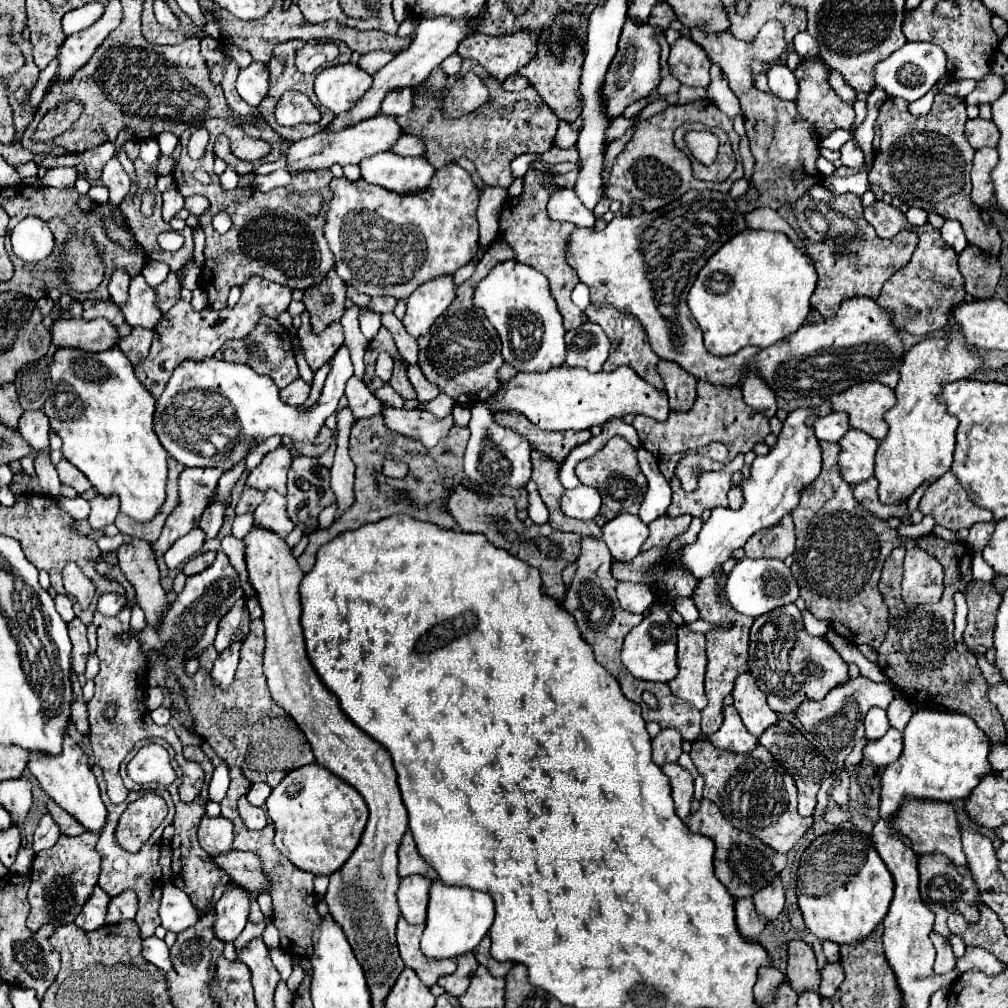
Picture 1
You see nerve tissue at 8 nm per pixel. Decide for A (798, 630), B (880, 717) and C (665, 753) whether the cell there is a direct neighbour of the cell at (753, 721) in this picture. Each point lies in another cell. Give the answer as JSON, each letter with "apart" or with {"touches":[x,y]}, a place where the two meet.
{"A":{"touches":[764,694]},"B":"apart","C":"apart"}

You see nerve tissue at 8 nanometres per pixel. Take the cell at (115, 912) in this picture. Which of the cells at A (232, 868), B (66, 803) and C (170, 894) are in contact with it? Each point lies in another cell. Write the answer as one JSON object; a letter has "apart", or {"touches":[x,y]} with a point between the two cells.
{"A":"apart","B":"apart","C":"apart"}

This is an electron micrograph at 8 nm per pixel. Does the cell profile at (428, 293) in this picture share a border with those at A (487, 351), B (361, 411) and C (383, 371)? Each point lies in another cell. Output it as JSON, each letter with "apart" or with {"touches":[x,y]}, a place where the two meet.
{"A":{"touches":[440,314]},"B":"apart","C":"apart"}

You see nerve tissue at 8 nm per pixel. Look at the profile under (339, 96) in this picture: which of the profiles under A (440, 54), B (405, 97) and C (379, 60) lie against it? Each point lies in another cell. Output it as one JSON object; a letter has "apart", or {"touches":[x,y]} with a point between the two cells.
{"A":{"touches":[358,100]},"B":"apart","C":{"touches":[364,69]}}

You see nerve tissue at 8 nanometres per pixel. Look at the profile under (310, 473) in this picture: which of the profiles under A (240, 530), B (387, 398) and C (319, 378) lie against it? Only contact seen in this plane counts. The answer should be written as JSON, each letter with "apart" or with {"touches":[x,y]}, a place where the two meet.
{"A":"apart","B":"apart","C":"apart"}

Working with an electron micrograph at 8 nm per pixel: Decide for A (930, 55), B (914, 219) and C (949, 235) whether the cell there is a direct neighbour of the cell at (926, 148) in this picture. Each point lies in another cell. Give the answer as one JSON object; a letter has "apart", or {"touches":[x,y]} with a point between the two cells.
{"A":{"touches":[899,97]},"B":{"touches":[919,208]},"C":{"touches":[961,226]}}

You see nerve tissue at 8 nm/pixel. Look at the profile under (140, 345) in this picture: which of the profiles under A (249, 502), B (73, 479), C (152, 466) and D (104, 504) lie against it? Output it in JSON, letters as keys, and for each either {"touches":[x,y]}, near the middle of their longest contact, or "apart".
{"A":"apart","B":"apart","C":{"touches":[126,355]},"D":"apart"}

